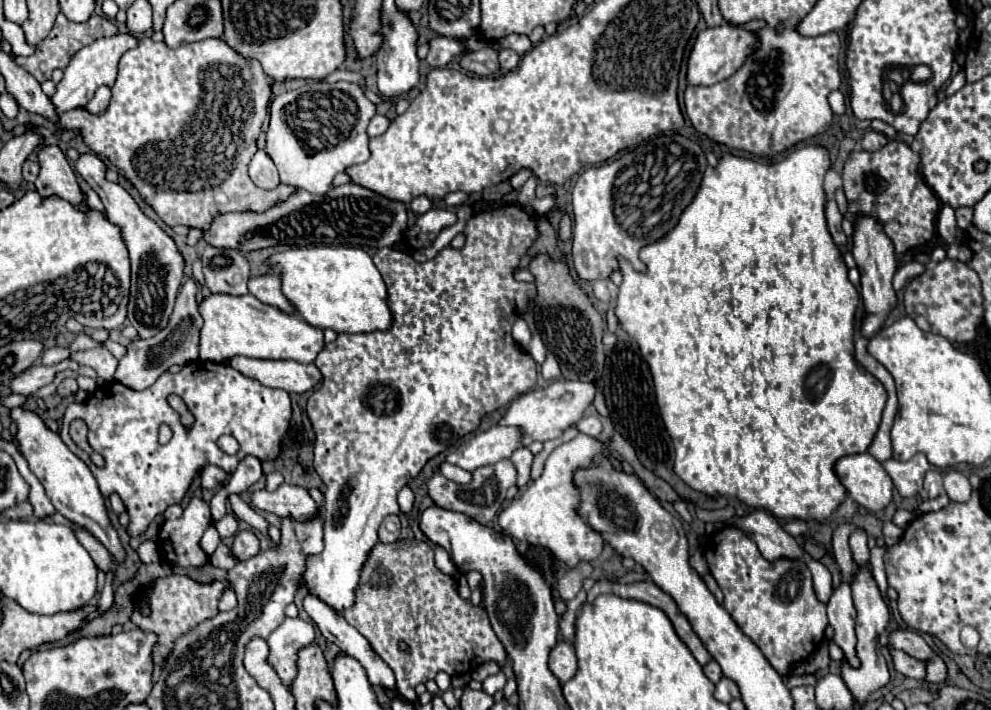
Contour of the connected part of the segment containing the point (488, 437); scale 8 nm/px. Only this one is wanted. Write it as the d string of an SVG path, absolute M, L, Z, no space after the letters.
M490 427L488 431L466 437L462 445L444 457L446 463L458 465L466 471L474 471L484 465L492 465L504 457L510 457L520 447L520 431L512 427Z

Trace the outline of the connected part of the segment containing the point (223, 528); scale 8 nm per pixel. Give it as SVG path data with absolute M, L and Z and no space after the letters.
M224 515L220 521L214 523L214 527L222 537L232 537L238 531L238 521L234 515Z

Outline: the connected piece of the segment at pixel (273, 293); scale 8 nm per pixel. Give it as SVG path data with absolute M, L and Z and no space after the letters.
M264 275L264 277L252 277L248 281L248 291L262 303L270 303L286 313L294 313L292 303L282 295L282 285L278 275Z

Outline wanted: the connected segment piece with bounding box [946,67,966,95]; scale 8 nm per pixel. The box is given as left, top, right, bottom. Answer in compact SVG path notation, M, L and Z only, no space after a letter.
M960 67L960 69L956 71L956 75L952 77L950 85L946 87L946 93L948 93L948 95L952 95L952 93L956 93L960 87L964 87L964 85L966 85L966 77L964 77L964 69Z

